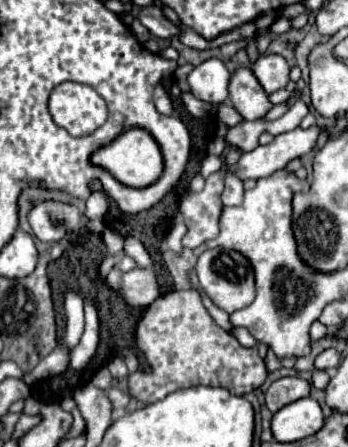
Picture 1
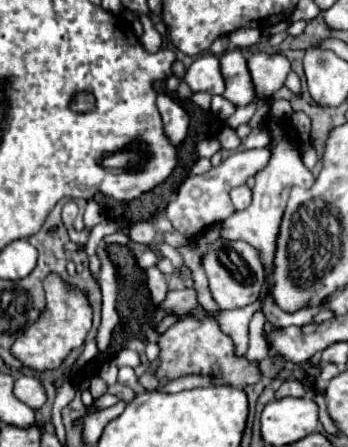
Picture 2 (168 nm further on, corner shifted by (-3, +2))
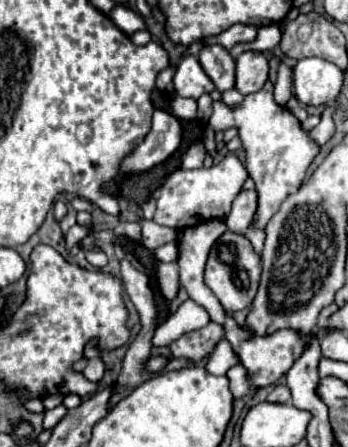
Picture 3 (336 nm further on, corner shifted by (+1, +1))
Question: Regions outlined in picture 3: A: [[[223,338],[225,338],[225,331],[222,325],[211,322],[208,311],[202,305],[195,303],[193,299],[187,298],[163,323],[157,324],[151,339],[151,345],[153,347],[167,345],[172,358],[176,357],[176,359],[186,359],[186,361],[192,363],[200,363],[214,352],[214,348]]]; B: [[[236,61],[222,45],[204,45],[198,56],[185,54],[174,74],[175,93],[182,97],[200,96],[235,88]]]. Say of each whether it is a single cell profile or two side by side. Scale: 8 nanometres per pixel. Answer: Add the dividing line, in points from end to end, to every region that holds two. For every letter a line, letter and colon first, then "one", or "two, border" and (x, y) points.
A: two, border (211, 322), (190, 332), (184, 332), (168, 346)
B: two, border (197, 56), (205, 74), (216, 89)

